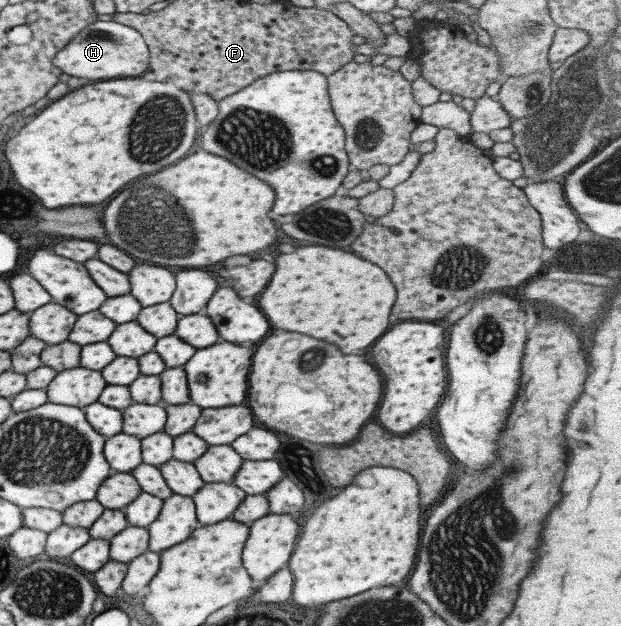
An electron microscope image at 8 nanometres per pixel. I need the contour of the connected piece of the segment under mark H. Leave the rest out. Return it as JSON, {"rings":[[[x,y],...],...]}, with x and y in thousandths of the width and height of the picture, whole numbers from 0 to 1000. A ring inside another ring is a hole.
{"rings":[[[151,34],[124,51],[85,93],[87,105],[100,117],[138,125],[138,128],[177,128],[177,125],[216,125],[240,109],[240,77],[219,46],[200,37]]]}

